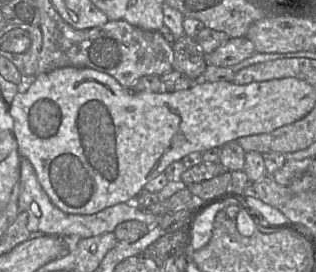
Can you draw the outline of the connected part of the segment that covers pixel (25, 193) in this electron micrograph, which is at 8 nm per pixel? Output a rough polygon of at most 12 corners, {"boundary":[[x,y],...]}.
{"boundary":[[20,161],[18,214],[30,232],[67,242],[114,232],[156,215],[132,202],[94,214],[62,211],[39,183],[34,166]]}

